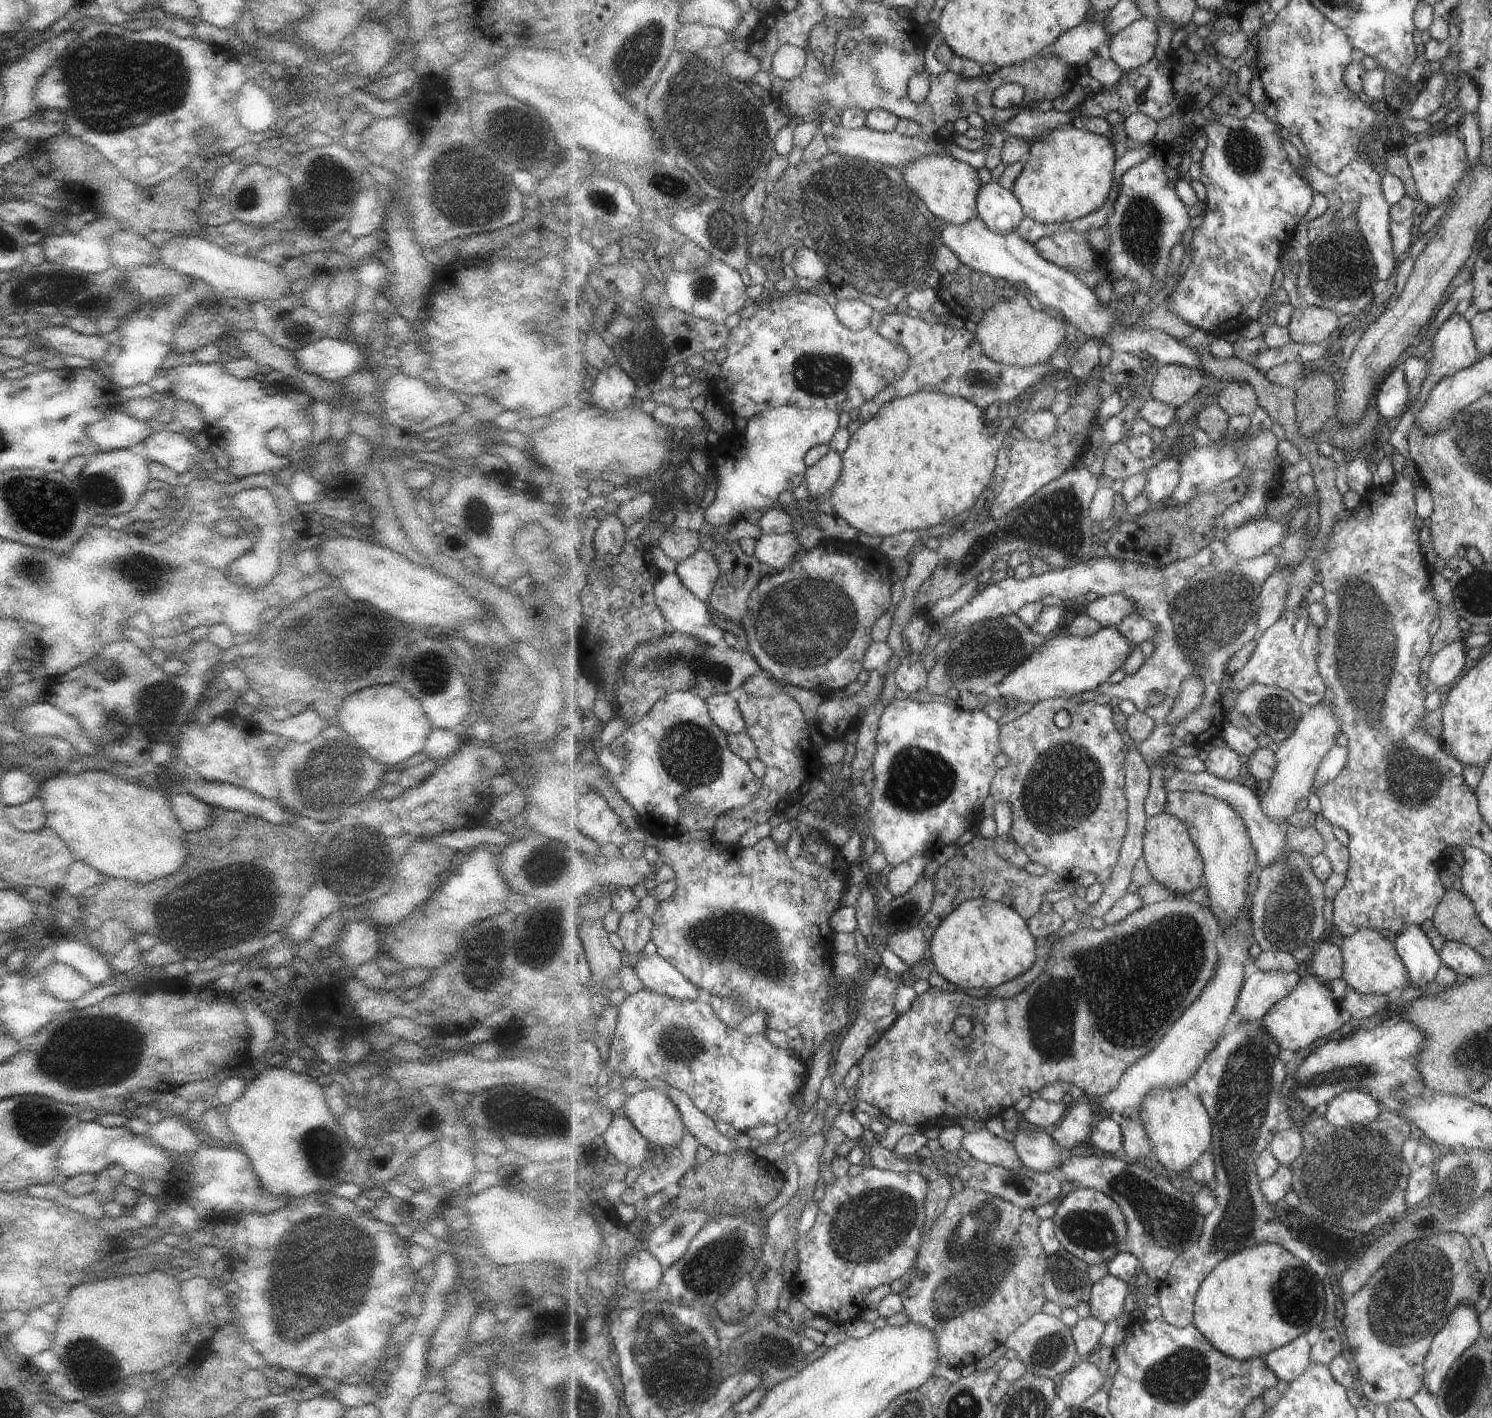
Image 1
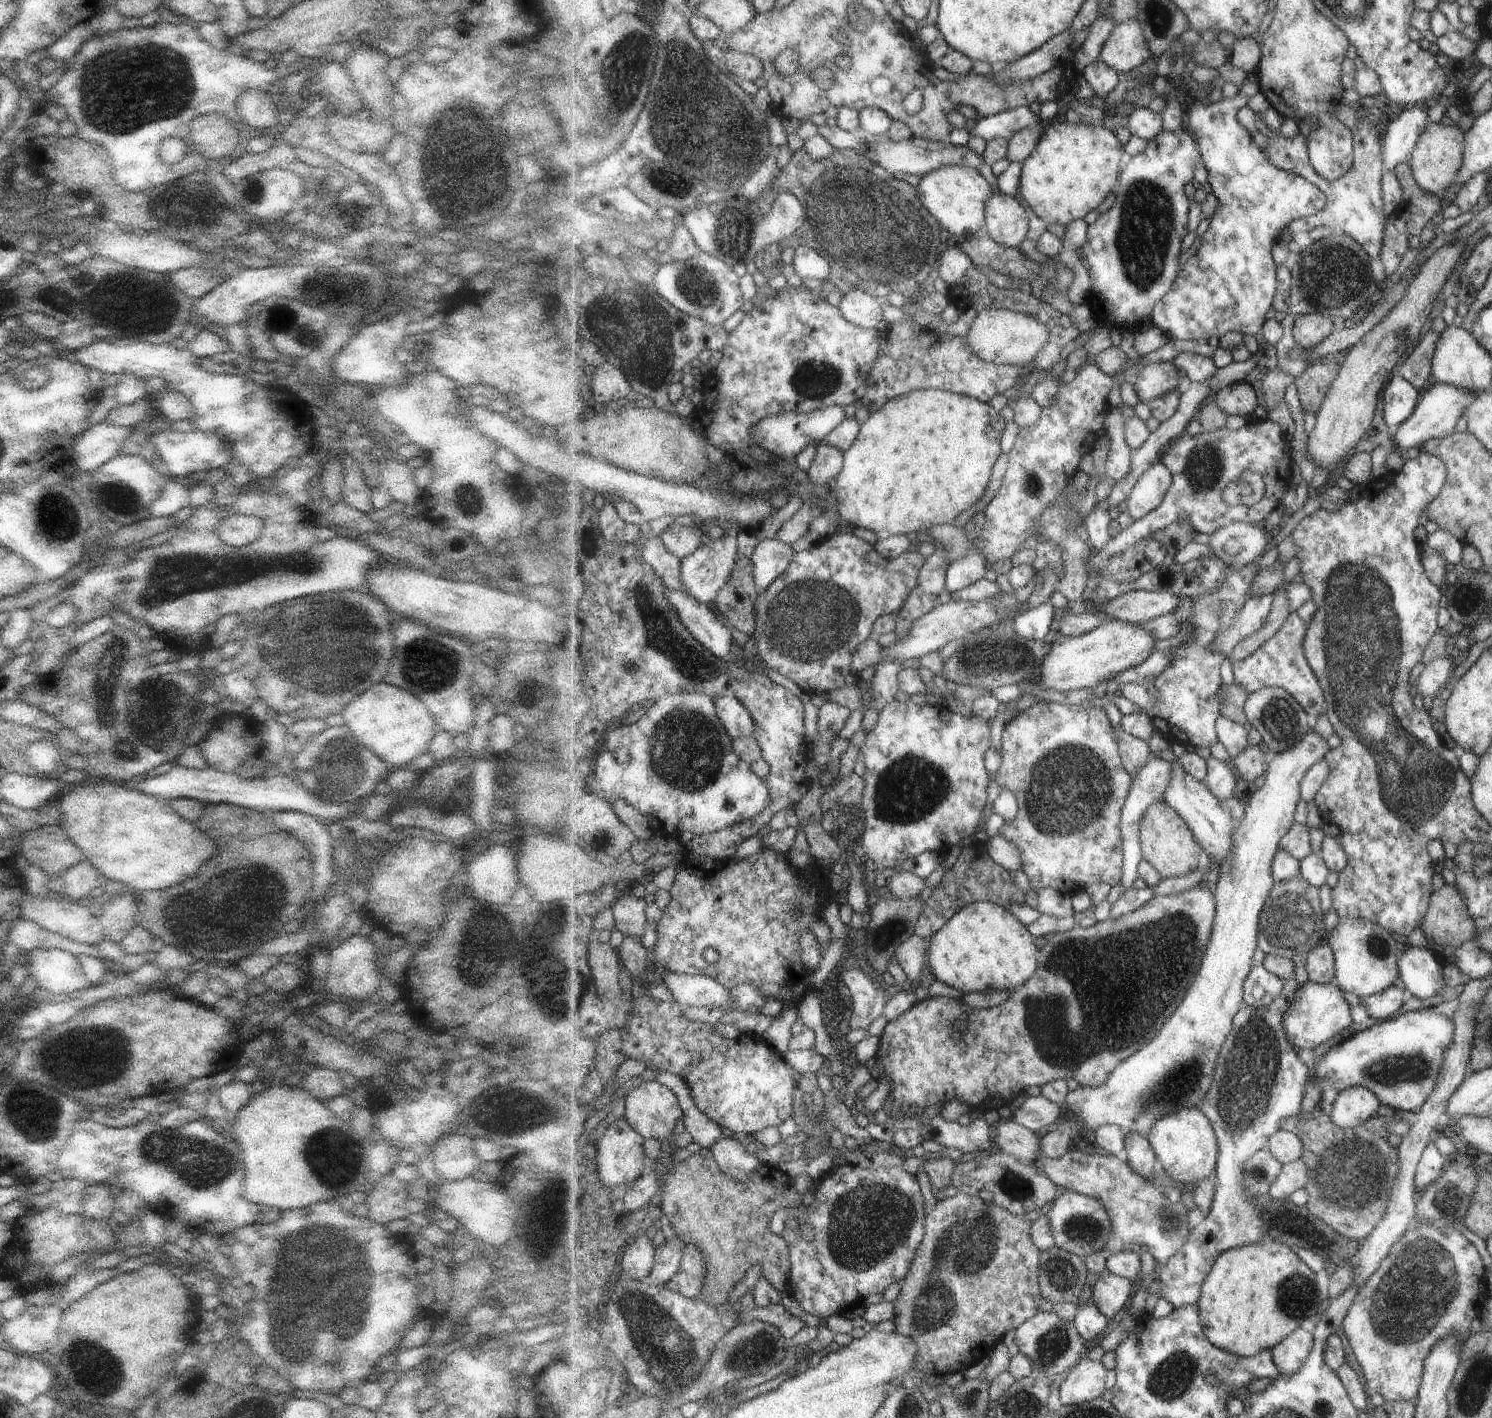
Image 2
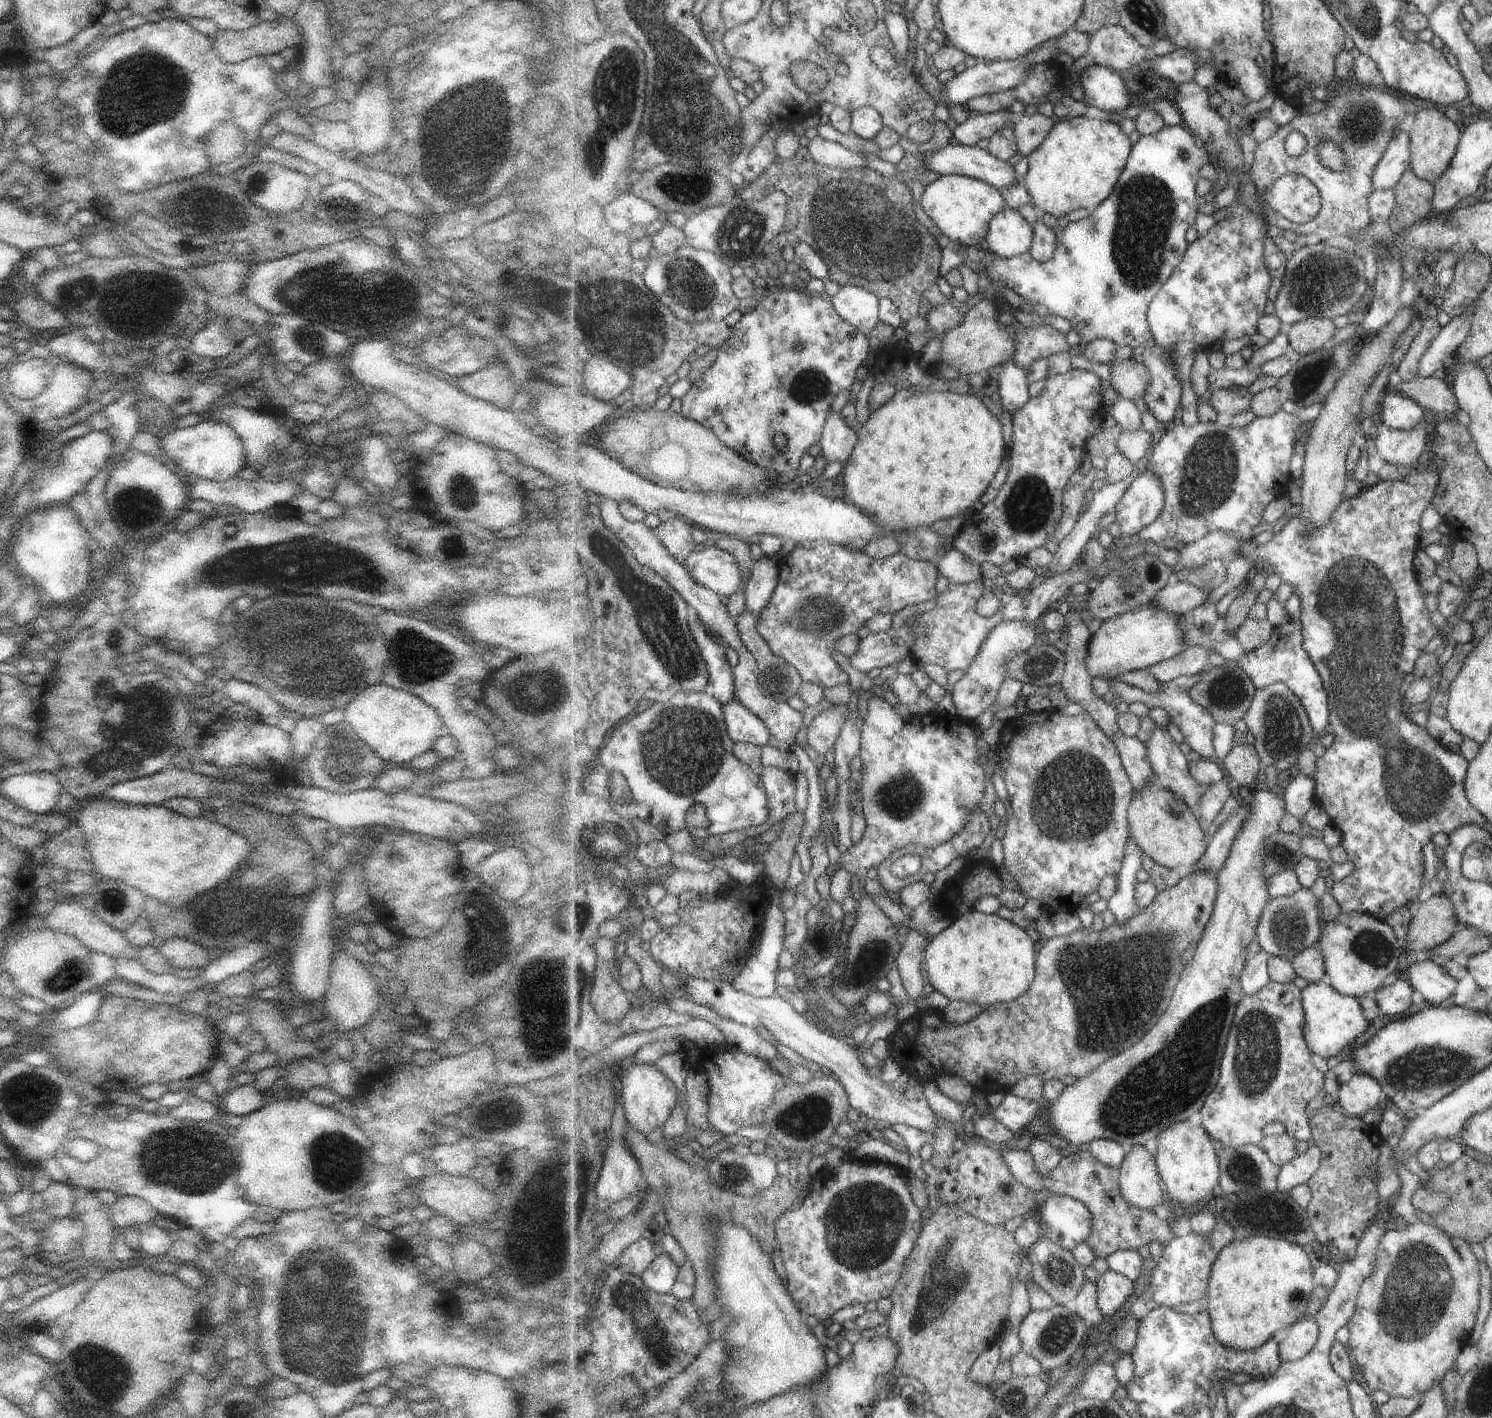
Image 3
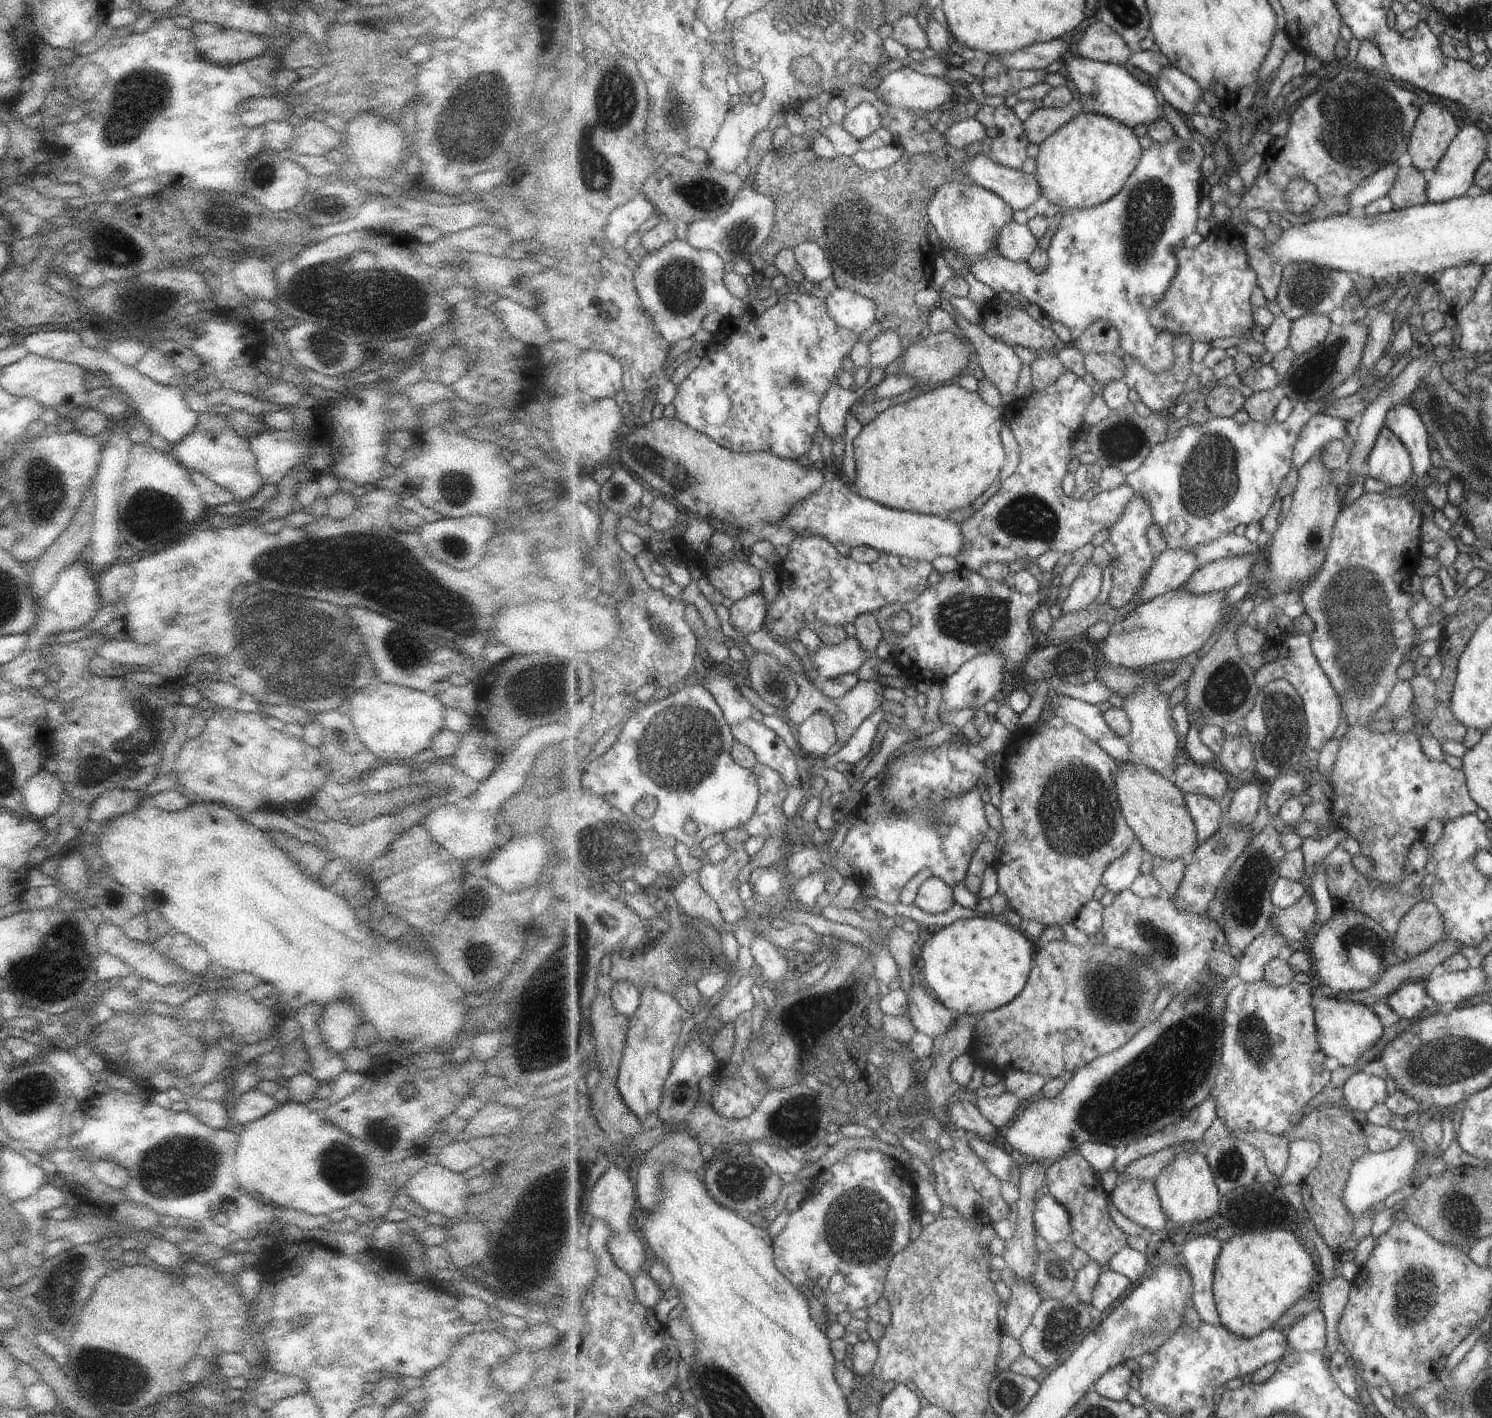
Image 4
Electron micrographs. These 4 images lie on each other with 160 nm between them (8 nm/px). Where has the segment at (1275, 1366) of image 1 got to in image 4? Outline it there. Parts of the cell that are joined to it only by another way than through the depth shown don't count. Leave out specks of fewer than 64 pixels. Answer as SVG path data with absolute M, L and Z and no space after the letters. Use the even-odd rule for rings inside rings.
M1321 1308L1297 1321L1287 1331L1289 1351L1313 1352L1326 1348L1328 1325Z

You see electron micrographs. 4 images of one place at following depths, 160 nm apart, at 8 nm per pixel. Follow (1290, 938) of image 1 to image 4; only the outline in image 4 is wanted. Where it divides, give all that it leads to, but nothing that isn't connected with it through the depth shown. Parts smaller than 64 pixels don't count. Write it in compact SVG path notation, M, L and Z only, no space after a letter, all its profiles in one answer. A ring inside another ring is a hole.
M1310 891L1298 900L1292 907L1275 910L1272 917L1274 928L1284 937L1293 942L1306 936L1313 923L1317 920L1317 904Z

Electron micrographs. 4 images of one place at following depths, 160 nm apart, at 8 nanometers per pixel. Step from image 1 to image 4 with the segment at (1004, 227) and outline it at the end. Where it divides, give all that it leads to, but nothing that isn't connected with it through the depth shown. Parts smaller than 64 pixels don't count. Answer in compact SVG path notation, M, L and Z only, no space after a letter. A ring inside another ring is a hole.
M1013 221L1000 232L996 251L1014 261L1028 261L1041 241L1035 238L1035 234L1027 225Z

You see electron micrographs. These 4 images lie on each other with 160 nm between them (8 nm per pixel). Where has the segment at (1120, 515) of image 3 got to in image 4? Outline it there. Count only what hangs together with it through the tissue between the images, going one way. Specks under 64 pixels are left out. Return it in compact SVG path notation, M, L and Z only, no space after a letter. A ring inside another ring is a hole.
M1137 493L1132 502L1128 504L1128 510L1124 517L1117 521L1109 530L1109 541L1112 543L1117 559L1113 561L1113 586L1110 592L1108 602L1113 608L1124 607L1130 600L1135 598L1142 588L1149 570L1156 562L1157 554L1149 544L1147 532L1155 524L1154 506L1143 499L1141 493Z

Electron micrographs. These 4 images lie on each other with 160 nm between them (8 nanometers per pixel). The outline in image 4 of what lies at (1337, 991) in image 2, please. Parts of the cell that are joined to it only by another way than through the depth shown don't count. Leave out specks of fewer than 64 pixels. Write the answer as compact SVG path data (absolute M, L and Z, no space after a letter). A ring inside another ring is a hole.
M1322 987L1313 990L1315 992L1312 996L1312 1005L1316 1010L1316 1025L1321 1048L1327 1056L1336 1058L1340 1065L1354 1065L1382 1037L1384 1033L1382 1018L1366 1004L1327 996Z

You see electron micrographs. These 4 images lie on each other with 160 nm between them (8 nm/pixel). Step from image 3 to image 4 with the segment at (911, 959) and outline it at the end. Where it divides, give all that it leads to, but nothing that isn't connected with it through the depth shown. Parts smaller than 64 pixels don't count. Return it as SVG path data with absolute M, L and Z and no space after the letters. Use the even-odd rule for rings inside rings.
M919 977L911 984L908 992L909 1016L917 1032L933 1038L943 1034L958 1016L958 1012L945 1006L939 999L935 1000L919 984Z

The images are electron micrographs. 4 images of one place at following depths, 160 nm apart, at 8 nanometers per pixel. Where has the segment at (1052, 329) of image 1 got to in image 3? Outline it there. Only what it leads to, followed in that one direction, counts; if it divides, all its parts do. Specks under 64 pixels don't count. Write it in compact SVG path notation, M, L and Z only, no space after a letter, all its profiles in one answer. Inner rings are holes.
M980 300L973 308L969 310L965 310L965 316L963 319L963 322L959 324L959 326L953 326L950 331L947 331L945 335L943 335L942 339L942 349L940 353L940 359L939 362L944 362L948 366L952 366L957 370L959 374L965 373L966 375L969 374L975 374L977 372L978 374L985 375L987 372L991 371L992 368L995 368L996 366L999 366L1000 364L1003 364L1005 361L1011 361L1013 360L1015 353L1016 353L1016 330L1013 327L1005 326L999 319L997 314L997 308L995 308L994 300Z

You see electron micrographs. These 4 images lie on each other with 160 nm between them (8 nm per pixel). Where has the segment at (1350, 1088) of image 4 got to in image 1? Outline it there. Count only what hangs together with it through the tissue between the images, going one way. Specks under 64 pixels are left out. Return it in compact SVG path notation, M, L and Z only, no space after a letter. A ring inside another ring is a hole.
M1351 1090L1343 1092L1327 1104L1325 1118L1333 1127L1349 1129L1371 1124L1380 1114L1381 1106L1371 1094Z

